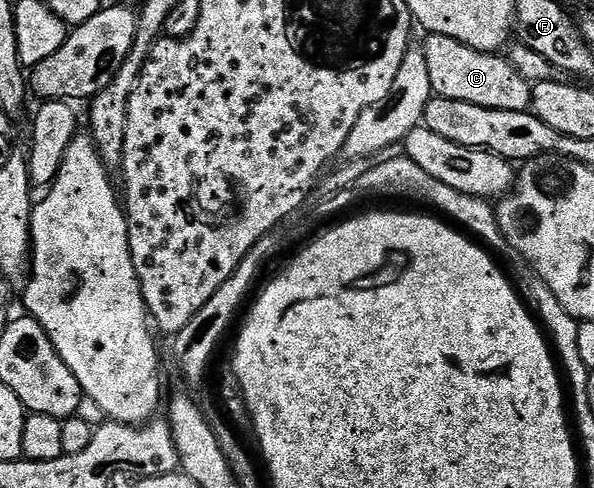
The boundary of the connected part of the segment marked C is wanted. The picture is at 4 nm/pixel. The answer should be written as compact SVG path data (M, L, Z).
M429 35L428 41L422 44L424 53L426 54L426 66L430 70L430 86L433 93L437 96L445 96L446 98L454 98L458 102L474 102L474 106L486 106L494 110L514 110L515 112L527 112L532 107L532 85L528 83L526 78L522 78L522 74L518 74L518 70L514 70L514 66L503 55L493 54L491 52L479 52L470 46L466 46L462 42L458 42L449 36Z

